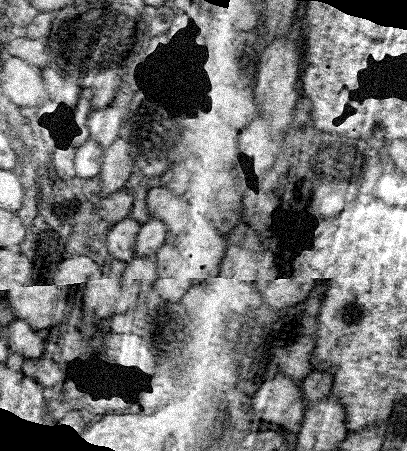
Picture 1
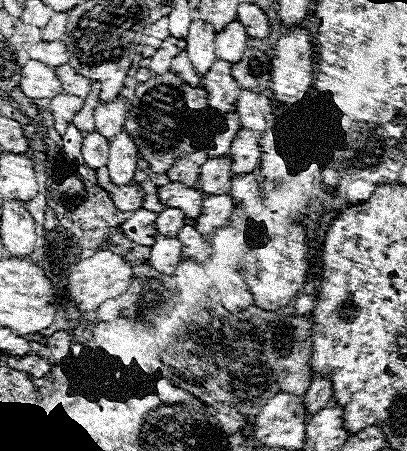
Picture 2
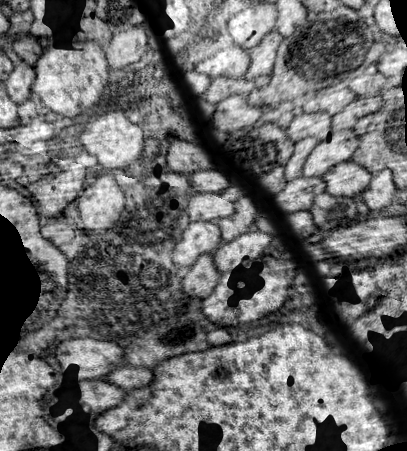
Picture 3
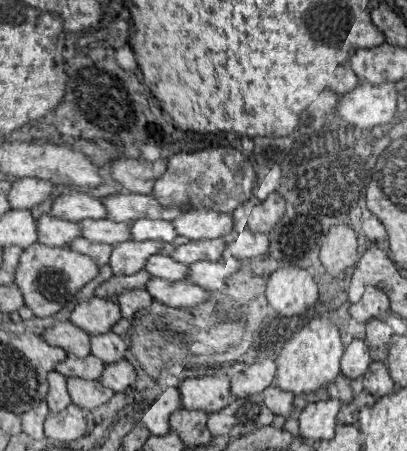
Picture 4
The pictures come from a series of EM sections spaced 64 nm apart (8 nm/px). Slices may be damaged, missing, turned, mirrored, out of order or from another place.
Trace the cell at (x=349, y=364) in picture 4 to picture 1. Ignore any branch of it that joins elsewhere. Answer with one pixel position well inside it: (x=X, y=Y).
(x=18, y=338)

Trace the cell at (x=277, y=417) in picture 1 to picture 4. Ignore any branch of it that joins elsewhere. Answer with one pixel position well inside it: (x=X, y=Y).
(x=367, y=106)

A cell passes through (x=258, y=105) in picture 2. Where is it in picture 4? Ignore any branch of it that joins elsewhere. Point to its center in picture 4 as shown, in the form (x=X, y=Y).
(x=26, y=194)

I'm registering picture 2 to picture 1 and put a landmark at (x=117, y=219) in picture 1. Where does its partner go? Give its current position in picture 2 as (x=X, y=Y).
(x=129, y=212)

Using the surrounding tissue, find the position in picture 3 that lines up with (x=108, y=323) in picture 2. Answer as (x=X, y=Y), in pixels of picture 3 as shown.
(x=112, y=182)

